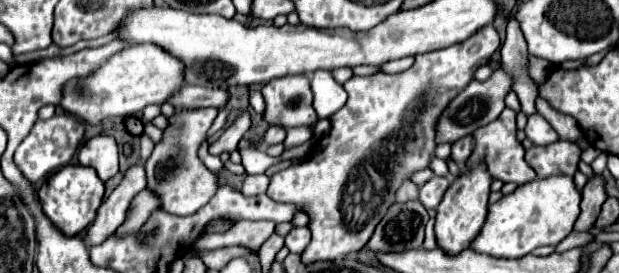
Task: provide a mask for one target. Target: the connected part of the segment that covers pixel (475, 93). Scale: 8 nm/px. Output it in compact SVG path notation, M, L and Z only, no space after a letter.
M498 68L492 74L492 78L486 82L478 80L470 82L468 88L462 90L462 94L454 98L454 102L450 102L448 110L444 110L444 118L440 118L440 142L456 142L472 134L476 128L494 122L496 116L500 116L500 112L504 110L504 98L512 90L512 86L514 86L514 76L504 68Z

